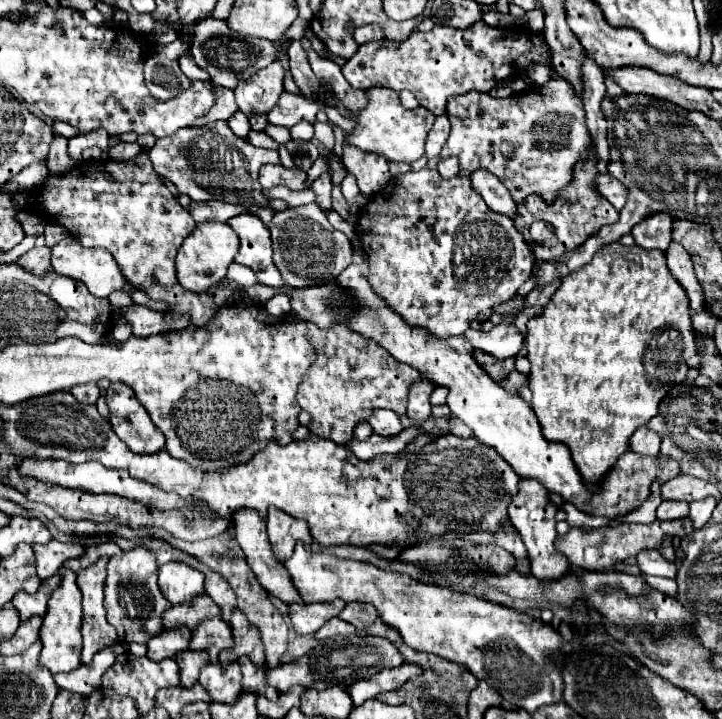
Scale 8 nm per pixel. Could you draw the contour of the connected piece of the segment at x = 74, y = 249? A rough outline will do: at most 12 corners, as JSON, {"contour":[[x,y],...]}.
{"contour":[[71,236],[51,248],[57,274],[95,298],[137,290],[105,248]]}

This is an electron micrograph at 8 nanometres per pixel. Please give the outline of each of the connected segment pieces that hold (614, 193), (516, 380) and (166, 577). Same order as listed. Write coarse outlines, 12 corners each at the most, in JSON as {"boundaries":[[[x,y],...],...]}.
{"boundaries":[[[597,174],[597,192],[617,210],[625,206],[625,186],[611,174]],[[519,372],[499,382],[505,390],[519,394],[521,386],[527,386],[527,376]],[[183,562],[159,568],[159,590],[171,604],[203,592],[203,574]]]}

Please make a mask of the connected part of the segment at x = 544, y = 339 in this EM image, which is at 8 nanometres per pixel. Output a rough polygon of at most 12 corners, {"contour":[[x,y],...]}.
{"contour":[[661,250],[527,322],[531,406],[589,490],[695,354]]}

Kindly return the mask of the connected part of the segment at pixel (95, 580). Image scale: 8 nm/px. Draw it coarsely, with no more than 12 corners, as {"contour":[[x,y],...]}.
{"contour":[[109,556],[77,572],[83,592],[81,662],[117,642],[105,620]]}

